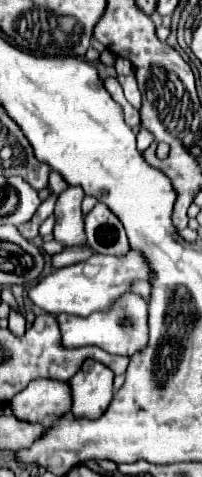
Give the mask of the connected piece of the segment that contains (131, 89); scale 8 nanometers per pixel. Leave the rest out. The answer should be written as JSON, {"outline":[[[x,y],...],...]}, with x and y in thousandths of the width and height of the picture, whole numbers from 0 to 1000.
{"outline":[[[644,155],[644,159],[584,159],[584,172],[614,184],[624,210],[683,231],[693,226],[693,193],[683,193],[683,176],[673,176],[663,155]]]}

